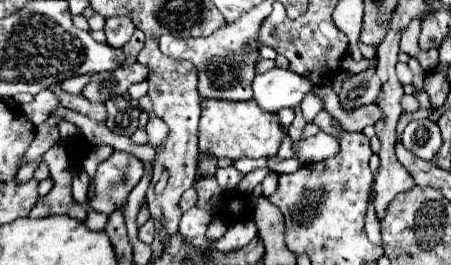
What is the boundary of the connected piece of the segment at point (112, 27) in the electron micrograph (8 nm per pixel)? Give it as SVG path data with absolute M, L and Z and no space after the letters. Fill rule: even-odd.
M111 16L105 20L105 28L103 28L107 36L107 44L113 48L123 48L123 44L131 38L133 30L135 24L127 16Z

